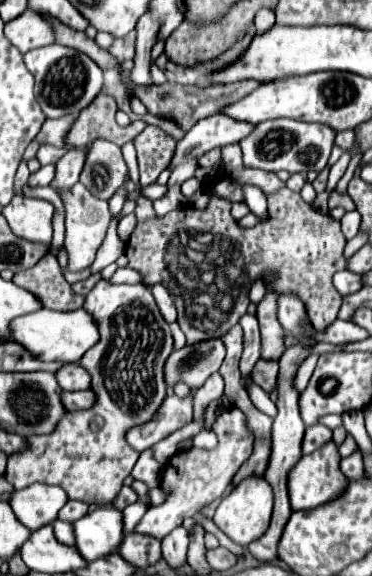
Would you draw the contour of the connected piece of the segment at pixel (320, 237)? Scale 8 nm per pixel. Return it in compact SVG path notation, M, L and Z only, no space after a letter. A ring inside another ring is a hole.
M284 187L269 196L267 203L273 204L270 221L263 225L255 225L253 229L243 229L237 225L237 221L231 217L231 205L227 205L225 199L213 197L205 211L197 211L193 207L185 206L171 211L164 217L155 215L148 200L150 199L139 197L137 205L135 205L137 227L133 229L127 249L125 249L125 255L129 261L127 267L141 273L145 287L153 287L159 281L163 287L167 287L167 291L171 293L171 297L175 301L175 307L179 313L177 323L187 337L187 345L195 345L195 343L209 341L209 339L221 339L247 313L249 287L257 277L263 277L265 271L279 273L279 279L273 283L273 289L279 291L279 295L287 293L287 291L295 291L303 299L303 303L309 311L309 319L317 331L325 331L331 325L331 321L337 319L337 313L341 307L341 295L333 287L331 279L337 271L345 269L345 265L347 265L345 257L343 257L345 237L341 233L341 223L339 223L339 219L333 219L329 215L323 215L323 213L311 209L311 205L307 205L299 193ZM180 231L183 231L183 243L175 243L175 236ZM199 299L205 299L205 307L203 307L205 317L193 313L193 305ZM191 315L201 319L201 325L197 321L195 323L187 321L187 317L191 317Z

